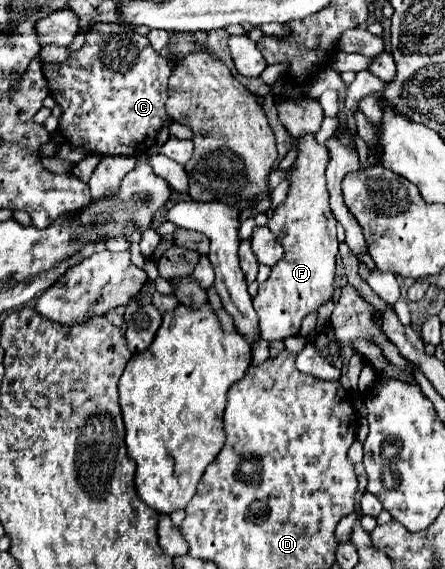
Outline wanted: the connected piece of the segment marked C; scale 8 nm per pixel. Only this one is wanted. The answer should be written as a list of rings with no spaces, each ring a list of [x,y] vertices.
[[[91,27],[85,33],[85,43],[79,51],[71,53],[63,63],[43,63],[43,75],[47,79],[51,97],[63,109],[59,117],[57,133],[65,137],[67,143],[79,147],[87,145],[91,153],[97,155],[141,155],[143,149],[157,145],[157,135],[161,127],[169,123],[169,113],[165,109],[165,101],[169,99],[169,59],[159,55],[147,37],[137,31],[119,31],[119,33],[103,33]]]

